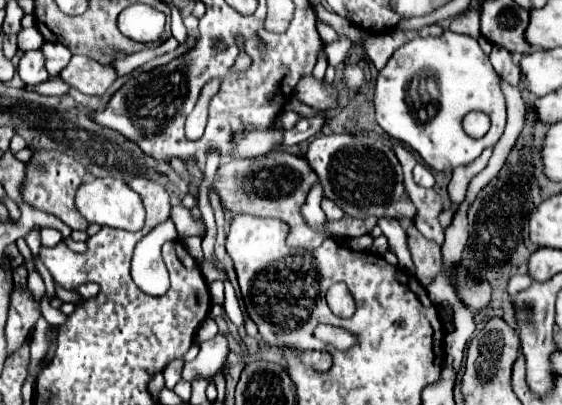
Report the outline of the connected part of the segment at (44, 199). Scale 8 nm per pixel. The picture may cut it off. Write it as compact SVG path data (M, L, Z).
M37 151L37 153L33 153L31 163L27 163L27 177L25 177L25 185L23 185L23 199L27 203L31 203L33 207L37 207L37 209L53 213L63 223L67 223L71 229L85 231L89 223L75 209L75 193L77 193L79 185L83 183L85 175L87 175L87 169L79 161L75 161L73 157L63 155L59 151Z

